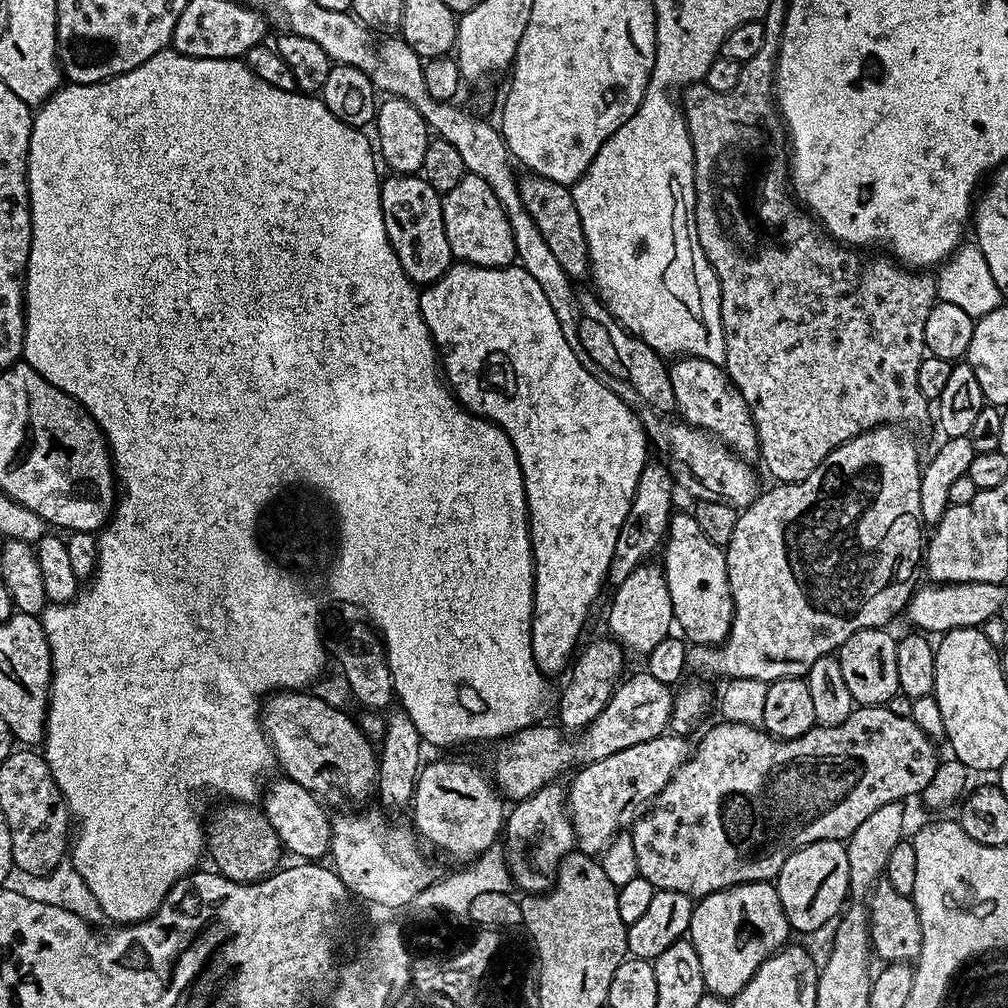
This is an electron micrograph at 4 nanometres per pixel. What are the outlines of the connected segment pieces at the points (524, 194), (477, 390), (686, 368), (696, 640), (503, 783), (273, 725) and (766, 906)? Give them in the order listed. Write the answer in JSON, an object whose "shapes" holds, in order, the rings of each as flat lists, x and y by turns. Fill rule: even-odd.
{"shapes":[[[526,174,519,179,521,200,530,216,532,216,546,244,556,256,558,264,572,280,578,280,590,270,589,246,585,232,582,230,582,220,578,208,574,205,571,189,565,185,551,182,541,176]],[[453,263,452,267,446,270,446,274,442,274,442,278,438,278,420,292,420,309,432,340,436,343,439,355,442,357,442,375,448,387,452,389,453,396,459,400,467,412,473,412,475,416,498,425,508,435,516,451,526,490,528,532,532,536,532,562,536,574,532,594,532,653,534,662,540,667,541,672,551,674,551,672,562,671,563,673,569,667,581,643,580,631,583,630,584,623,592,612,592,603,599,598,600,587,605,587,610,570,610,558,614,558,614,542,618,542,618,530,622,530,622,522,626,522,626,514,630,514,630,502,634,498,638,478,642,474,644,465,650,460,648,456,650,441,644,432,643,422,637,409,631,403,624,401,614,390,590,374,575,357,574,350,562,336,558,317,554,314,545,291,538,286,538,282,524,267,483,268,477,264]],[[681,356,671,361,668,373,679,415,685,423,711,433,737,456,743,456,749,462,757,459,760,443,752,410,721,365,697,356]],[[685,510,685,512,677,511,669,521,668,534,662,545,662,556,663,552,662,567,666,586,670,590,675,627,681,628,679,631,682,633,683,639,693,645,715,646,721,644,730,634,732,615,734,614,725,549,719,544,710,542,710,538,706,538,706,534,702,534,702,529,698,527,698,522,692,516,691,511]],[[646,670,630,676,621,679,616,685,616,693,610,698,602,714,598,714,592,724,575,734,568,735,559,727,547,728,546,725,537,723,501,739,495,745,496,757,492,760,492,768,490,767,491,779,501,797,512,802,525,800,553,783,560,777,558,775,574,764,583,766,595,760,610,758,610,754,618,754,618,750,626,750,630,746,638,746,638,742,650,742,650,738,665,735,671,722,673,689,658,682,658,678,654,678]],[[285,690,269,695,262,704,262,727,272,745,272,754,277,765,284,767,283,775,298,782,316,795,325,805,340,804,343,800,364,800,373,795,378,784,378,752,373,742,340,708,335,708,320,696,311,696,308,690]],[[759,880,749,884,735,884,733,888,723,888,709,896,699,897,695,901,686,936,691,940,694,950,698,950,698,963,702,965,705,989,713,996,731,998,740,993,750,978,754,978,758,966,762,966,768,956,779,952,789,943,788,934,789,923,776,893,775,883]]]}

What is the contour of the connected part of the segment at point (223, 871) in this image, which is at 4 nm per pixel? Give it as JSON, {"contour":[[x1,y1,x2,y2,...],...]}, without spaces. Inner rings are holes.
{"contour":[[224,802,221,808,213,814,212,820,206,824,206,852,214,863,215,871,228,880,233,880,239,884,253,884,259,880,265,880,273,872,281,867,282,845,278,834,274,834,274,826,270,826,268,819,264,817,263,811,259,807,248,802]]}

